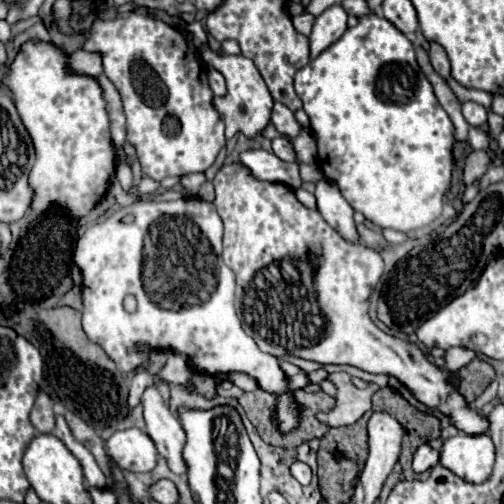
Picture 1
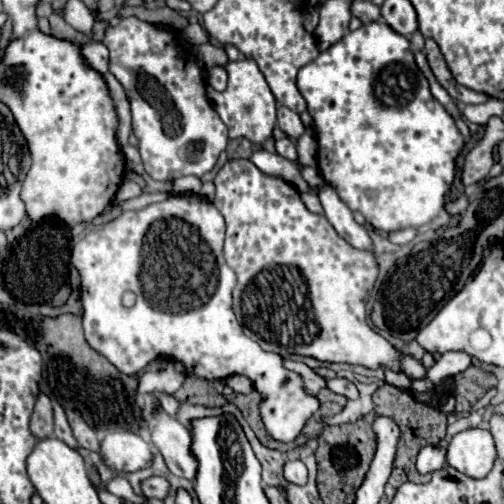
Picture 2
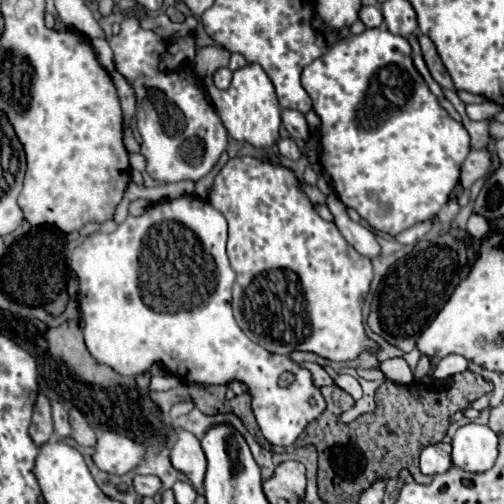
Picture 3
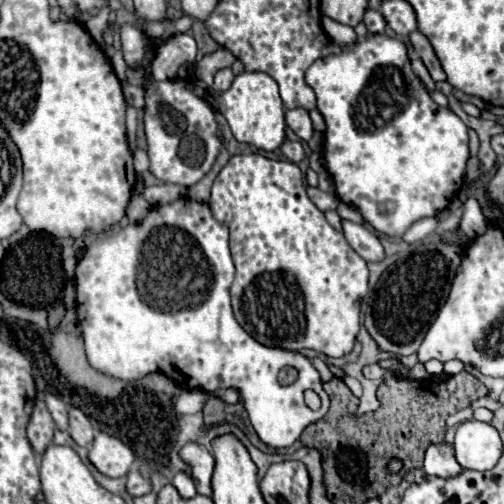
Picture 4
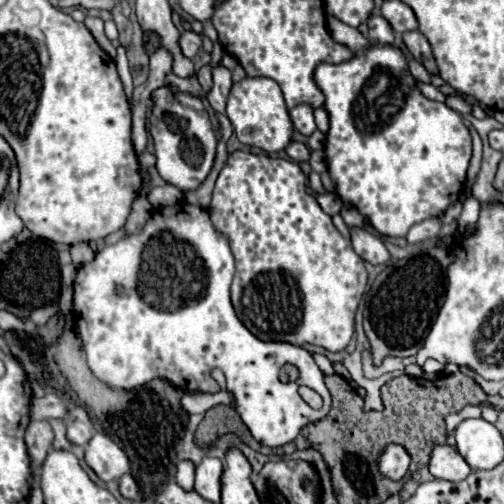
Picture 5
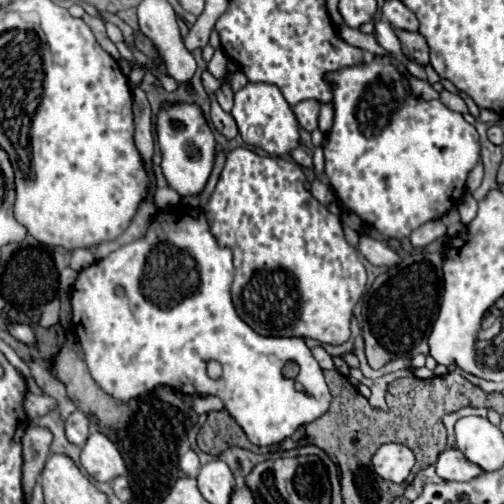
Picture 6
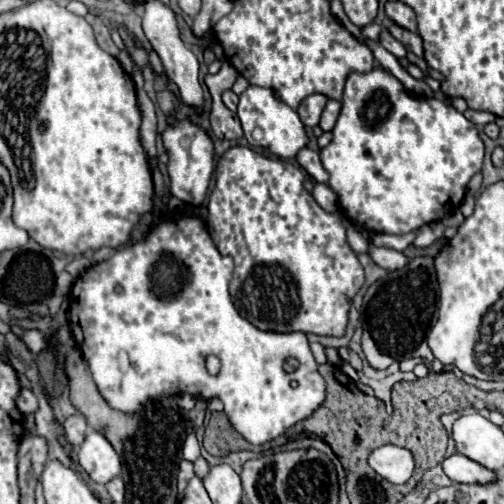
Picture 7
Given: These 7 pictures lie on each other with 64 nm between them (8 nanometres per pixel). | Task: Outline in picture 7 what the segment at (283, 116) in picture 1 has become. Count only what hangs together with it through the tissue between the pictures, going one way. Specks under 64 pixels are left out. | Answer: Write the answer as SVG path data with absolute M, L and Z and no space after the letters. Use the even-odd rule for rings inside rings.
M312 94L312 96L304 98L300 108L296 110L300 120L302 120L302 124L308 126L308 128L314 128L318 124L318 120L320 120L320 114L322 114L326 102L328 102L328 98L322 96L322 94Z

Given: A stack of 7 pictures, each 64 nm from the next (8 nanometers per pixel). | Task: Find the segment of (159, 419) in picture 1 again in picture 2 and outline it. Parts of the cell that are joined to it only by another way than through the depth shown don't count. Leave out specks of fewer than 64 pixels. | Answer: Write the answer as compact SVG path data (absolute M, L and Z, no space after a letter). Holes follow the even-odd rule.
M160 406L154 408L154 420L156 424L152 428L152 444L156 444L156 448L164 456L168 470L176 476L194 480L198 464L190 452L190 430L176 418L168 416Z

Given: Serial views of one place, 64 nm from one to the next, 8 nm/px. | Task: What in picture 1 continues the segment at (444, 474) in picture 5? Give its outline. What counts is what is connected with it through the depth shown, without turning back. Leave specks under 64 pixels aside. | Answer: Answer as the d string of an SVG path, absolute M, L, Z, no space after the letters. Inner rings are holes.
M428 444L418 446L418 450L414 452L414 460L412 460L412 470L414 472L426 472L428 468L438 464L438 452L434 448L430 448Z

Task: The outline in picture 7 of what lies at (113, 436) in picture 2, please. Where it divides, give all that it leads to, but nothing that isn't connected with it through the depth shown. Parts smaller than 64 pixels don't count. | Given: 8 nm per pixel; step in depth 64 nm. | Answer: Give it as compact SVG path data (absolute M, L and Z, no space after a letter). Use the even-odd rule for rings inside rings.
M94 430L86 434L84 444L78 448L78 462L98 484L110 482L122 470L118 452L100 432Z

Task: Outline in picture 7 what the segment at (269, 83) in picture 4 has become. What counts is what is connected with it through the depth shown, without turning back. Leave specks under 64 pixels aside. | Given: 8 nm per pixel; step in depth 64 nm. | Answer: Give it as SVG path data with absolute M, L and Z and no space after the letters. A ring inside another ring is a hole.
M248 86L238 100L238 110L236 116L240 118L242 130L244 130L244 138L252 144L252 146L260 146L268 152L272 152L278 158L294 158L298 154L300 148L304 148L308 144L308 138L304 134L304 124L298 118L298 112L288 108L288 104L284 104L282 100L276 98L276 94L270 88L260 88L260 86ZM254 128L262 130L262 136L258 140L252 138Z

